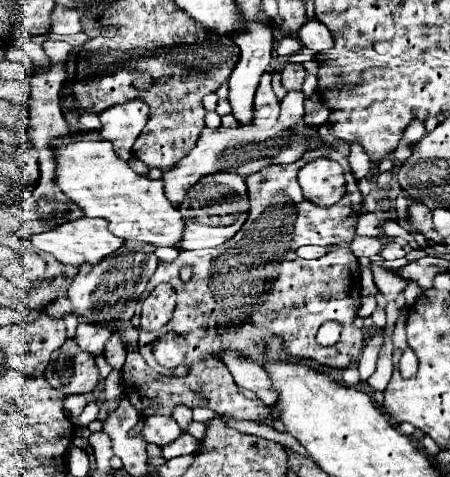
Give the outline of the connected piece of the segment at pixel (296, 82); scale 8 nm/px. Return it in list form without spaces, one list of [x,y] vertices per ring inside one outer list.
[[[289,63],[289,65],[285,65],[281,75],[283,75],[283,85],[285,85],[287,91],[291,91],[291,89],[301,91],[301,85],[303,85],[303,81],[307,77],[307,71],[305,71],[305,67],[301,63]]]

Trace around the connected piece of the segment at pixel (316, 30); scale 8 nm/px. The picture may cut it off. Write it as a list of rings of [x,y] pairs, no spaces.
[[[307,21],[307,25],[303,25],[297,33],[299,41],[303,43],[303,47],[311,49],[313,53],[321,53],[321,51],[327,51],[333,47],[333,37],[331,37],[331,31],[319,23],[319,21]]]

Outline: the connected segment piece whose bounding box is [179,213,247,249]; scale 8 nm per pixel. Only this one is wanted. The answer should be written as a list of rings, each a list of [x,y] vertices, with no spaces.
[[[247,213],[239,215],[235,223],[219,225],[219,227],[207,227],[207,225],[195,223],[193,219],[185,219],[187,227],[185,227],[185,233],[183,233],[179,247],[183,247],[183,249],[207,249],[207,247],[223,245],[243,227],[245,219],[247,219]]]

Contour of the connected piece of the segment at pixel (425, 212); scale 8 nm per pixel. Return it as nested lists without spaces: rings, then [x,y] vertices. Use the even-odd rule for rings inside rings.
[[[411,203],[407,209],[407,223],[425,239],[431,241],[431,209],[425,203]]]

